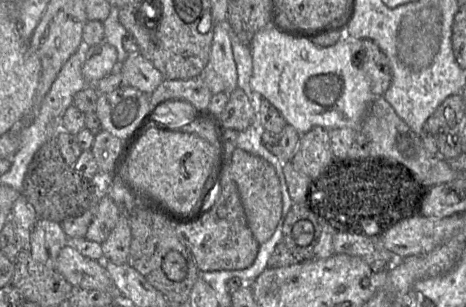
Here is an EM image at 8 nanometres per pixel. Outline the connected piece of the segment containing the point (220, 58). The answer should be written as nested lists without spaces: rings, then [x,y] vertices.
[[[216,23],[209,56],[209,68],[223,80],[225,91],[231,94],[237,87],[237,69],[233,58],[232,46],[228,37],[229,24]]]

